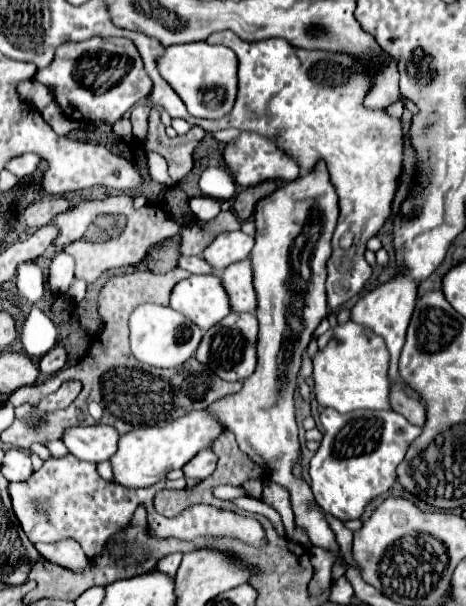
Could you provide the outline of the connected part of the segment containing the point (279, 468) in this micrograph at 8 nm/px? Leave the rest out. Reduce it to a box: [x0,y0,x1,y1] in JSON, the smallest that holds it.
[209,166,339,552]

